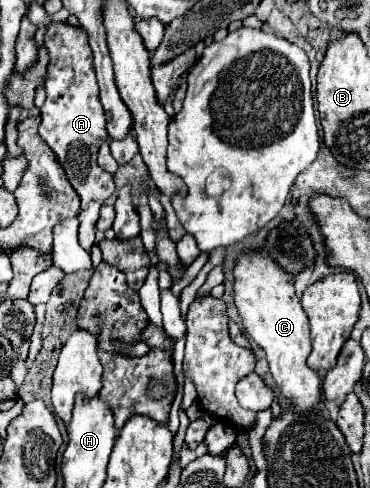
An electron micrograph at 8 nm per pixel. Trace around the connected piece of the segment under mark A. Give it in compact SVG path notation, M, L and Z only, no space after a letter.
M51 23L45 33L45 47L49 49L51 61L45 79L47 99L41 107L41 139L55 151L61 167L67 173L69 183L81 197L79 211L79 243L85 251L91 251L95 243L95 223L99 209L113 195L113 175L97 165L97 149L107 139L105 111L99 101L97 77L93 71L93 53L83 29L71 27L69 23Z

